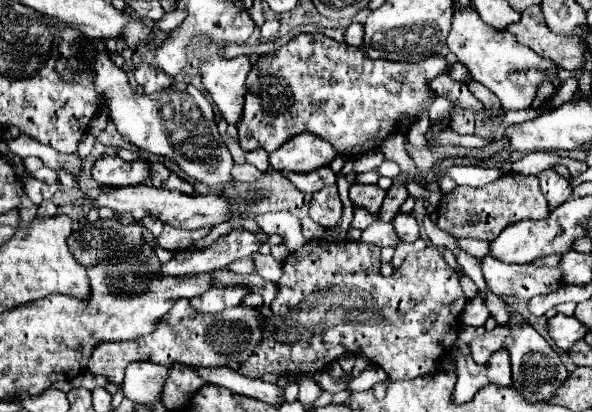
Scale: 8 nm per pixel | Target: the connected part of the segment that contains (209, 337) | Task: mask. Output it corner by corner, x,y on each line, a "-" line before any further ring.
179,298
169,316
157,324
151,336
143,336
129,342
105,342
93,350
87,370
97,376
105,376
113,384
123,382
123,374
129,362
149,360
155,364
193,364
205,368
239,366
243,364
261,342
261,314
255,308
229,308
215,314
203,314
189,306
187,298

